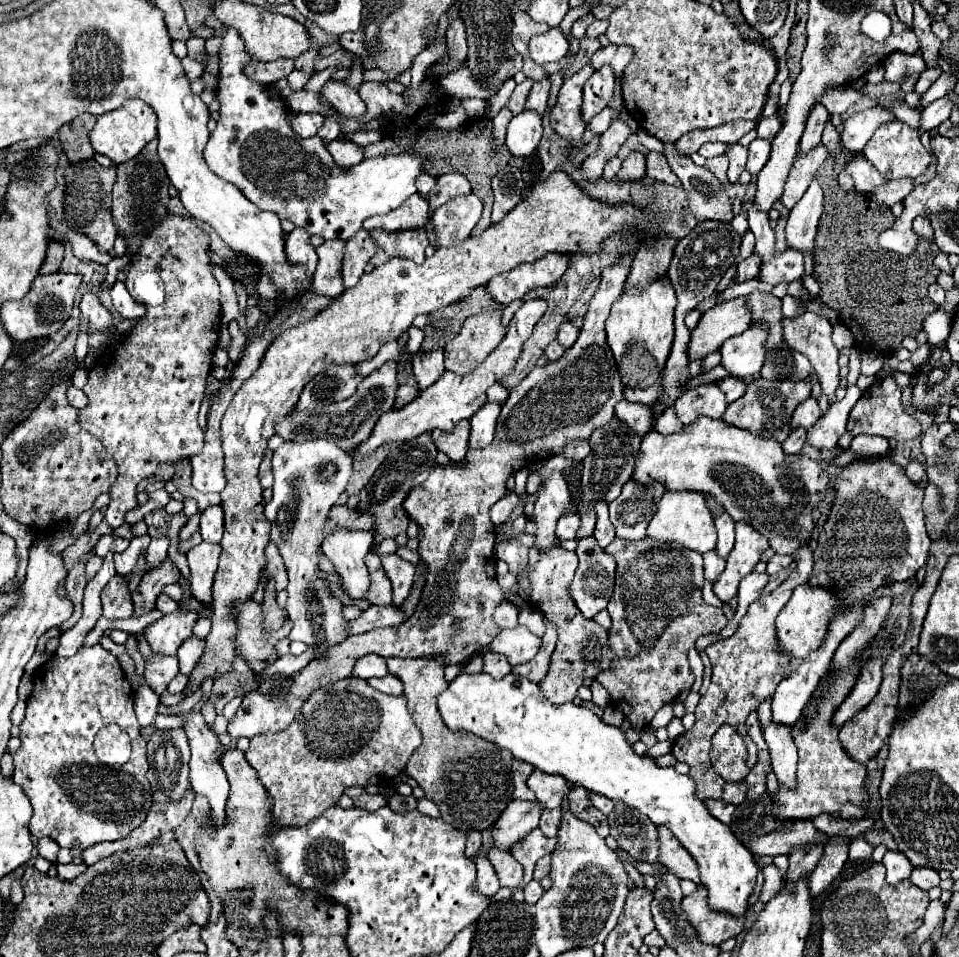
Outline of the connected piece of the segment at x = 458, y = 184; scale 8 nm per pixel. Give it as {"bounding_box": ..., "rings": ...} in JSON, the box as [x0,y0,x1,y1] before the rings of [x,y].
{"bounding_box":[428,173,470,211],"rings":[[[446,173],[442,177],[436,177],[436,185],[428,193],[430,211],[438,209],[442,203],[446,203],[452,197],[466,195],[466,193],[470,193],[470,183],[468,183],[468,179],[464,175],[460,175],[460,173]]]}

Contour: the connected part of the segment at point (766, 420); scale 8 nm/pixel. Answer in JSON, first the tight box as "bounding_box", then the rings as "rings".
{"bounding_box":[722,373,817,443],"rings":[[[815,373],[810,374],[806,381],[768,381],[768,379],[754,379],[752,383],[748,383],[746,393],[742,395],[742,399],[736,399],[734,403],[728,405],[726,413],[722,415],[722,419],[728,425],[734,425],[738,429],[746,429],[750,433],[768,437],[768,439],[776,439],[778,443],[782,443],[788,435],[790,435],[790,419],[794,409],[810,397],[812,393],[813,381],[817,380]]]}

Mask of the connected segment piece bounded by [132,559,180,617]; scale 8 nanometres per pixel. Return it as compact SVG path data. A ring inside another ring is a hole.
M166 559L164 565L152 569L150 573L146 573L140 581L140 585L136 587L136 591L132 593L132 603L134 603L134 617L140 617L144 613L148 613L150 609L154 609L154 603L156 603L156 597L158 593L170 585L170 583L176 583L178 581L178 567Z

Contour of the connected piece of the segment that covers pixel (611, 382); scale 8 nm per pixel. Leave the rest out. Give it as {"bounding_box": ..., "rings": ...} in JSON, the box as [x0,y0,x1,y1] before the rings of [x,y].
{"bounding_box":[228,255,632,739],"rings":[[[624,255],[620,261],[616,261],[614,265],[610,265],[602,273],[600,287],[588,305],[588,313],[584,315],[584,323],[580,327],[580,335],[578,335],[576,343],[570,349],[566,349],[560,359],[548,363],[546,367],[534,367],[530,371],[530,375],[510,391],[510,397],[502,405],[502,413],[500,413],[500,419],[496,425],[494,441],[484,449],[470,449],[466,453],[466,459],[458,465],[456,463],[448,465],[448,467],[436,465],[430,471],[430,477],[410,491],[408,499],[404,501],[404,509],[424,531],[422,539],[420,539],[418,555],[428,567],[426,585],[422,589],[422,597],[420,597],[420,603],[418,603],[414,615],[396,627],[382,627],[382,629],[374,629],[374,631],[368,631],[362,635],[352,635],[342,645],[332,647],[326,653],[326,659],[314,661],[314,663],[310,661],[310,665],[304,667],[294,677],[292,687],[286,695],[286,701],[280,701],[278,695],[268,697],[260,691],[248,693],[242,699],[242,705],[238,707],[236,717],[228,725],[230,737],[252,739],[254,735],[260,735],[266,731],[286,729],[296,719],[302,703],[316,689],[322,689],[330,683],[336,683],[338,679],[348,677],[352,667],[354,667],[354,661],[362,655],[376,653],[380,657],[402,657],[402,659],[404,657],[442,657],[444,665],[460,665],[460,663],[468,661],[470,657],[474,657],[480,649],[484,649],[492,643],[492,639],[500,631],[500,627],[492,619],[492,613],[504,599],[502,599],[502,589],[496,583],[496,569],[494,569],[496,557],[492,557],[494,545],[496,545],[496,529],[490,521],[488,511],[496,501],[500,501],[506,495],[506,479],[514,471],[518,471],[522,467],[532,467],[538,461],[548,459],[550,455],[562,453],[570,441],[582,441],[582,439],[588,441],[594,429],[606,425],[614,417],[614,405],[622,399],[622,381],[620,381],[612,351],[606,343],[604,323],[610,315],[612,303],[618,299],[618,295],[622,295],[622,287],[624,287],[624,281],[628,277],[630,263],[632,263],[632,255]]]}

